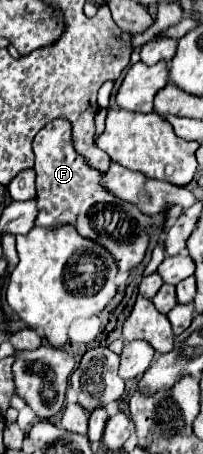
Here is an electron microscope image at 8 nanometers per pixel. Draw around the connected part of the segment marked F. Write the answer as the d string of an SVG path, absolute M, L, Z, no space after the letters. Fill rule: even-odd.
M54 119L34 139L36 139L36 197L34 197L34 201L38 207L34 225L40 225L40 227L56 227L58 223L74 225L82 237L102 245L114 257L118 273L130 271L136 265L140 265L140 261L144 259L144 253L148 249L148 241L150 241L148 231L152 227L152 217L144 215L138 209L138 205L116 197L102 185L102 179L106 173L100 173L98 169L90 167L88 161L80 153L76 153L74 143L72 143L72 123L70 121Z

